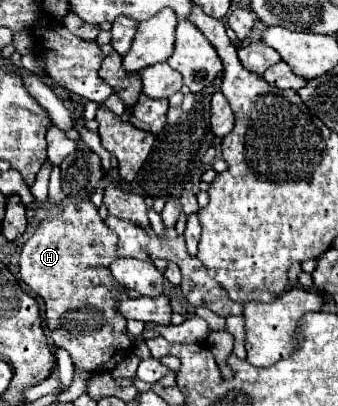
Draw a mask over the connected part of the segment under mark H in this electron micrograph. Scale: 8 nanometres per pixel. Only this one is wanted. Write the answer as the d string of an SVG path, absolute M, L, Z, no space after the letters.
M90 200L68 204L62 210L52 210L52 214L54 216L48 216L42 222L38 222L36 232L22 246L20 276L30 286L30 290L36 292L46 304L46 328L50 332L54 346L64 348L70 354L74 366L80 370L86 370L90 374L110 372L132 352L132 344L126 334L126 318L118 314L116 302L110 292L112 286L118 286L118 282L114 282L108 270L108 266L118 258L116 256L118 238L102 222L96 206Z

